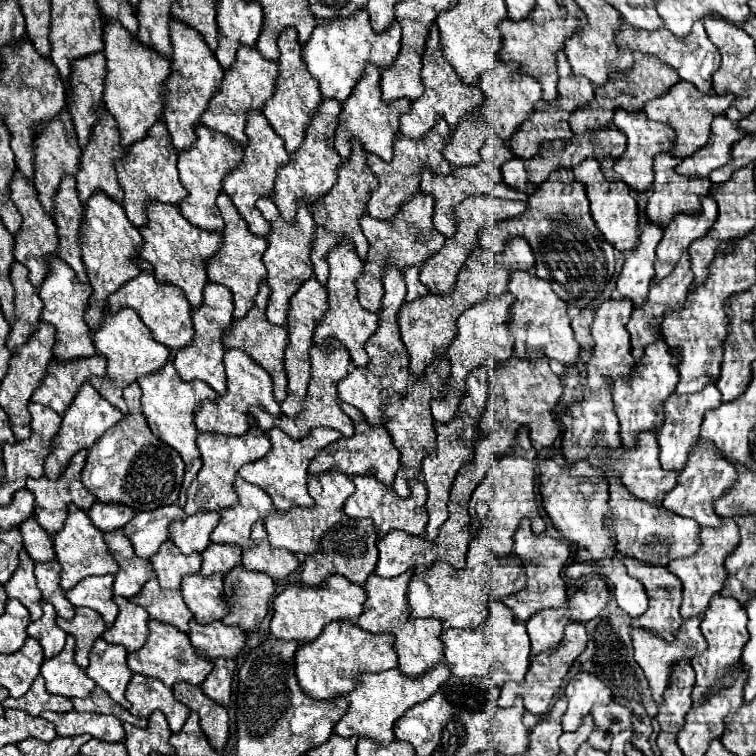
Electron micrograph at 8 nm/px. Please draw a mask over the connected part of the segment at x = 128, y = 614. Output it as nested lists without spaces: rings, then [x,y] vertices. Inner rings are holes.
[[[113,596],[113,600],[119,606],[119,616],[113,622],[113,626],[101,634],[101,638],[109,644],[125,646],[127,652],[135,652],[145,644],[149,636],[149,614],[145,608],[129,602],[123,596]]]

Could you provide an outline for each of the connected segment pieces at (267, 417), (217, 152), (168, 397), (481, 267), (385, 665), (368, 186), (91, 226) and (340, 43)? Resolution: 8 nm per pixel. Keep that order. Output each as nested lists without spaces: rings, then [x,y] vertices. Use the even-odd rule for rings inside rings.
[[[329,340],[329,348],[317,348],[317,344],[311,346],[309,350],[311,356],[311,380],[307,386],[307,396],[305,396],[305,404],[301,408],[301,412],[297,416],[273,416],[269,412],[265,412],[265,408],[253,408],[253,416],[257,420],[257,424],[263,428],[263,432],[271,430],[271,428],[281,428],[285,434],[289,434],[291,438],[303,438],[311,432],[311,428],[317,426],[329,426],[339,430],[343,436],[353,436],[353,422],[349,420],[349,416],[341,410],[339,400],[337,400],[337,382],[341,378],[345,378],[349,374],[349,352],[345,352],[345,348],[341,348],[337,344],[337,340]]]
[[[203,124],[195,126],[195,136],[197,136],[195,144],[189,150],[179,152],[177,168],[179,168],[181,184],[187,190],[187,198],[181,200],[179,210],[193,226],[197,226],[201,230],[209,230],[209,232],[219,232],[223,228],[223,218],[219,216],[215,198],[223,190],[223,176],[241,162],[243,148],[237,142],[233,142],[231,138],[227,138],[219,132],[213,132],[211,128],[205,128]]]
[[[173,350],[169,354],[169,364],[165,364],[165,368],[161,368],[161,372],[151,372],[149,376],[143,376],[137,382],[143,390],[141,404],[143,404],[143,414],[147,418],[147,424],[151,428],[151,432],[157,438],[161,438],[165,444],[173,446],[185,462],[185,480],[183,480],[181,494],[179,494],[179,500],[177,500],[177,504],[183,508],[185,506],[185,490],[193,482],[193,478],[197,476],[197,472],[201,468],[201,456],[199,456],[197,444],[195,444],[197,428],[193,424],[195,408],[203,400],[215,400],[217,392],[213,392],[213,388],[209,388],[209,384],[205,384],[201,380],[193,380],[193,382],[181,380],[181,376],[177,376],[177,370],[173,368]]]
[[[523,238],[509,240],[505,250],[499,254],[493,254],[493,252],[481,250],[481,248],[473,248],[463,270],[457,276],[457,282],[455,282],[455,288],[451,294],[445,294],[445,296],[427,294],[413,302],[403,302],[403,306],[399,308],[399,314],[397,314],[397,322],[399,322],[401,340],[411,356],[409,372],[415,378],[419,378],[423,374],[423,370],[427,368],[429,360],[433,360],[441,348],[447,348],[451,344],[451,340],[455,338],[455,332],[457,332],[455,322],[457,322],[459,314],[463,314],[467,308],[475,306],[479,300],[485,300],[489,294],[503,294],[507,290],[505,286],[509,284],[511,270],[529,270],[533,266],[535,266],[533,252]]]
[[[333,620],[333,624],[327,624],[325,632],[321,632],[317,640],[299,646],[295,664],[295,672],[305,694],[317,700],[331,700],[335,696],[351,692],[361,672],[383,672],[395,668],[397,656],[393,650],[393,636],[389,636],[387,632],[371,634],[351,620]]]
[[[353,140],[353,148],[351,148],[351,158],[343,160],[341,166],[337,168],[337,184],[325,194],[321,196],[317,202],[311,204],[311,216],[315,220],[315,238],[313,238],[313,246],[311,246],[311,262],[313,262],[313,272],[315,278],[325,284],[327,282],[327,252],[337,246],[341,242],[343,236],[347,236],[349,240],[353,240],[355,244],[355,252],[361,260],[365,260],[367,256],[367,248],[369,242],[363,236],[361,228],[359,228],[359,218],[365,214],[365,204],[371,196],[371,190],[377,186],[377,178],[373,178],[373,172],[369,170],[367,162],[365,162],[365,150],[363,144],[359,140]]]
[[[97,192],[97,196],[91,196],[89,204],[85,204],[79,236],[81,236],[83,264],[89,276],[89,284],[93,286],[93,294],[89,298],[85,320],[89,328],[95,330],[101,324],[103,310],[107,308],[107,298],[119,286],[123,286],[127,280],[139,274],[139,268],[135,266],[135,258],[137,258],[137,248],[141,246],[143,238],[139,234],[139,228],[129,222],[123,206],[115,200],[109,200],[105,192]]]
[[[359,10],[353,12],[353,16],[349,18],[317,20],[311,38],[303,44],[303,60],[311,76],[319,82],[323,98],[337,98],[339,102],[345,102],[349,92],[361,78],[363,66],[367,62],[373,62],[379,68],[385,68],[393,64],[399,48],[401,48],[401,26],[397,24],[397,20],[393,20],[393,24],[385,32],[373,32],[367,10]]]

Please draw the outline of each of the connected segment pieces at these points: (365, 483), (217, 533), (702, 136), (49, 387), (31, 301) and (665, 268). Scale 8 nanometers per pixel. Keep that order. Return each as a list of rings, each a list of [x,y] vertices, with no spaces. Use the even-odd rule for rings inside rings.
[[[363,474],[363,476],[353,476],[351,478],[355,484],[355,494],[351,494],[343,506],[345,514],[349,518],[371,518],[375,528],[379,530],[379,538],[385,536],[391,528],[401,528],[403,532],[411,536],[421,536],[425,534],[427,526],[427,512],[425,512],[425,500],[427,500],[427,488],[421,480],[413,478],[409,480],[409,490],[411,494],[407,498],[399,498],[393,488],[385,486],[379,482],[373,474]]]
[[[239,476],[235,478],[235,490],[239,496],[239,504],[233,508],[225,508],[219,512],[219,524],[211,532],[211,542],[221,544],[237,544],[241,548],[253,546],[251,526],[257,520],[263,520],[269,512],[273,512],[271,498],[259,488],[253,486]]]
[[[679,80],[677,84],[673,84],[673,88],[669,88],[669,92],[665,96],[659,96],[657,100],[649,100],[645,102],[645,114],[651,120],[657,122],[667,122],[675,134],[677,134],[677,144],[673,144],[671,154],[679,156],[679,158],[687,158],[691,156],[697,148],[703,148],[709,140],[711,134],[711,120],[717,114],[723,114],[729,106],[731,106],[735,96],[727,94],[725,96],[717,96],[717,94],[703,94],[697,90],[697,86]]]
[[[101,354],[67,362],[51,358],[45,378],[41,386],[33,392],[31,402],[39,402],[63,414],[67,406],[73,402],[79,386],[89,376],[105,376],[105,358]]]
[[[17,260],[11,264],[11,282],[15,288],[15,324],[7,336],[7,348],[15,352],[41,320],[43,302],[27,278],[27,268]]]
[[[711,194],[701,196],[701,212],[697,216],[677,216],[669,228],[665,228],[665,236],[657,246],[657,260],[655,260],[655,280],[665,278],[681,258],[681,252],[695,242],[697,238],[705,236],[709,228],[717,220],[717,202]]]

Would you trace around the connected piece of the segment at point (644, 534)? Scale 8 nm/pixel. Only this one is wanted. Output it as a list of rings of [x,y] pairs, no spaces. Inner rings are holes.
[[[607,472],[609,480],[609,508],[611,508],[611,518],[607,518],[613,526],[615,540],[617,540],[617,550],[621,550],[627,556],[639,558],[647,564],[657,564],[657,566],[667,566],[669,560],[677,556],[691,556],[699,548],[699,524],[695,520],[689,520],[685,516],[677,516],[663,506],[653,506],[647,504],[645,500],[637,500],[625,484],[621,484],[621,476],[617,472]]]

